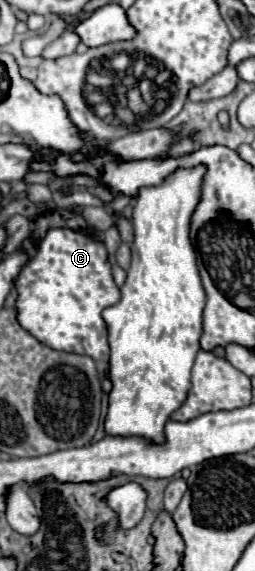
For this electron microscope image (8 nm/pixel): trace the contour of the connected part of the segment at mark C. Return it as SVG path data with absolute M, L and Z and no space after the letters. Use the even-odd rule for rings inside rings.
M68 228L48 230L46 238L38 244L38 252L16 278L16 310L18 322L42 344L76 352L108 362L108 328L102 320L102 310L120 300L120 290L112 280L108 252L102 242L90 238L88 232L72 232Z

